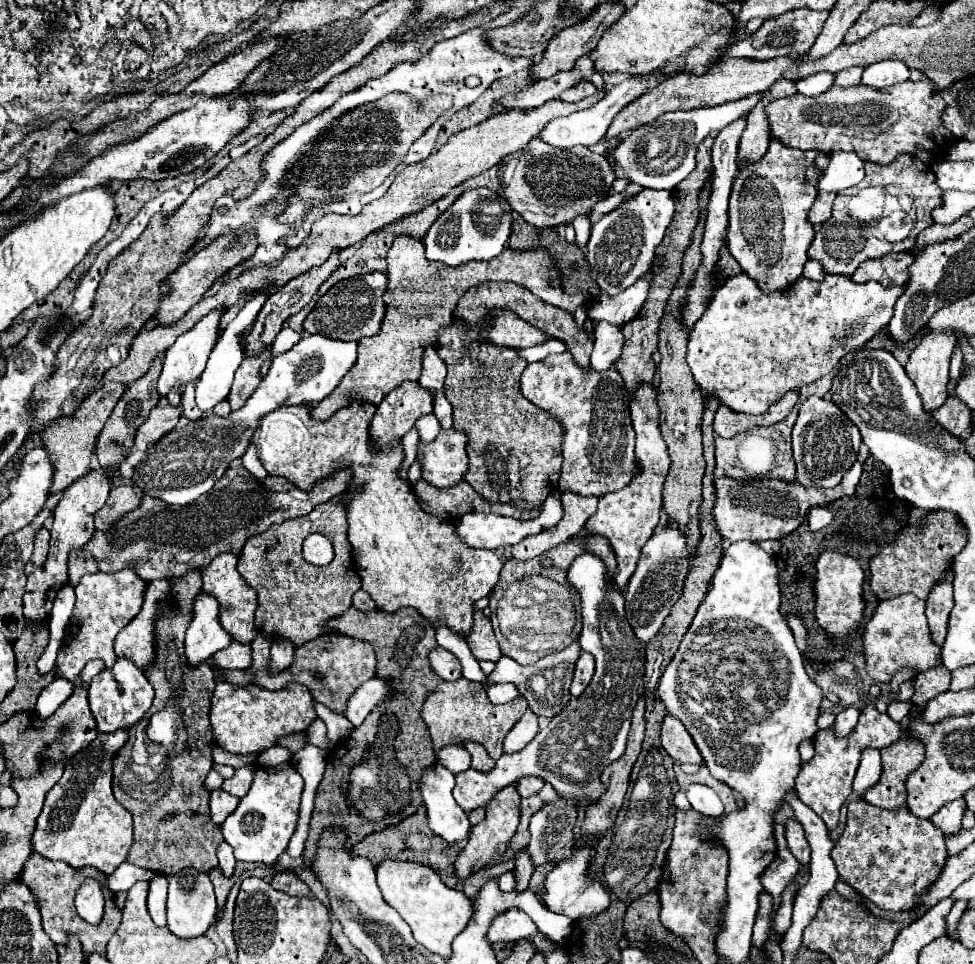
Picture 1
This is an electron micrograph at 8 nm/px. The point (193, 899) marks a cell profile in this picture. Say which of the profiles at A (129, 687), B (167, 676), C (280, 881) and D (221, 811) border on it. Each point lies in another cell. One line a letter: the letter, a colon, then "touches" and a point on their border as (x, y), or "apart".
A: apart
B: touches (188, 869)
C: apart
D: apart

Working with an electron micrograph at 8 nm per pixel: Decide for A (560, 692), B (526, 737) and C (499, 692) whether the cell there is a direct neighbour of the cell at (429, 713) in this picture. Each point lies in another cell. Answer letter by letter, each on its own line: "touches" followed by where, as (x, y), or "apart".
A: touches (525, 701)
B: touches (510, 730)
C: touches (493, 702)

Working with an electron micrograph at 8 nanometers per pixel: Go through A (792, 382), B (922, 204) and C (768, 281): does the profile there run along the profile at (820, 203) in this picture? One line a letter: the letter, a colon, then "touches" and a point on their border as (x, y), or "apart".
A: apart
B: touches (831, 211)
C: touches (809, 208)

